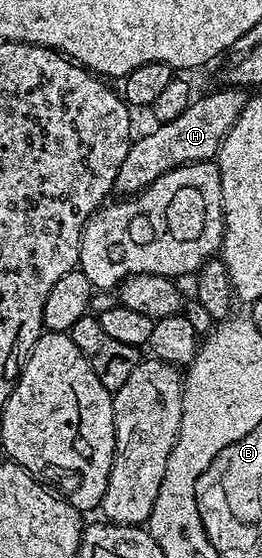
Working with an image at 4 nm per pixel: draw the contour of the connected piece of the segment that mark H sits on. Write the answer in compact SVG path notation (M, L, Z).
M223 89L216 90L213 94L204 94L201 98L193 97L180 116L153 125L153 130L141 138L139 135L129 145L126 160L122 160L122 168L118 168L115 193L120 196L135 196L168 170L185 166L187 162L213 161L219 155L220 146L230 128L234 128L246 101L243 89Z

